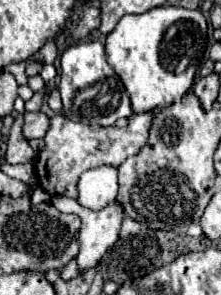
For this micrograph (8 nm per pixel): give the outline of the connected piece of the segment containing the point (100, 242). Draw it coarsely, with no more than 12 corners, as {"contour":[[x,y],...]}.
{"contour":[[58,195],[52,205],[82,219],[80,271],[96,267],[118,241],[124,219],[114,201],[90,211]]}

